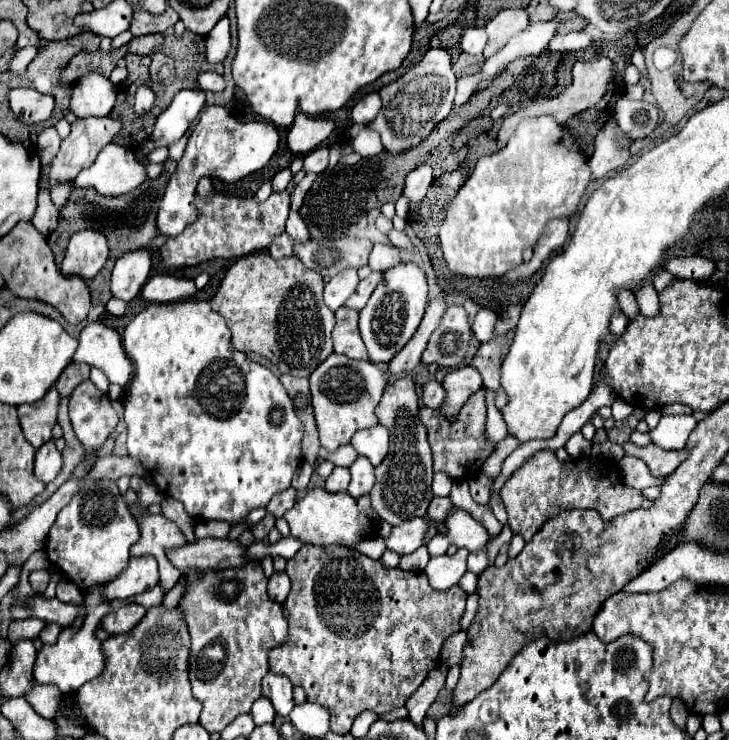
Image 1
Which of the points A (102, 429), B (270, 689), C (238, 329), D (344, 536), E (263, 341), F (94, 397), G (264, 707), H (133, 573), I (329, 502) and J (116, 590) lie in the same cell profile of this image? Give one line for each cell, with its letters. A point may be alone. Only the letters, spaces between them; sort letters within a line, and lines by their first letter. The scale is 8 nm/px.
A F
B
C E
D I
G
H J

